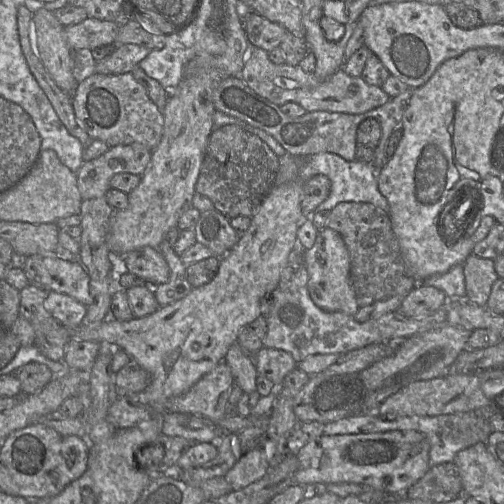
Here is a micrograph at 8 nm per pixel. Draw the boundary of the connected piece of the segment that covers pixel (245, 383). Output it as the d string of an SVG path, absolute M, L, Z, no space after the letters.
M238 343L229 348L223 362L230 368L235 384L246 393L256 392L258 374L254 360Z

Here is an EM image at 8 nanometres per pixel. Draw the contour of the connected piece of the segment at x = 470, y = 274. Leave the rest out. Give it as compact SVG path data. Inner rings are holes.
M471 254L461 266L465 277L466 299L476 305L486 306L492 285L499 278L494 259Z

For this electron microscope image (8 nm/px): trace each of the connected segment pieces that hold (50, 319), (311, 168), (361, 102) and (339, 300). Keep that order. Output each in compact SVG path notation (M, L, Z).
M29 284L20 290L20 316L26 318L35 331L34 344L48 359L63 362L64 348L71 340L70 329L55 319L44 307L44 301L50 291Z
M318 153L306 157L302 164L299 164L294 158L284 156L280 158L280 167L277 172L274 186L278 186L295 179L307 181L315 175L324 175L331 182L330 193L327 199L318 206L318 211L331 211L337 204L341 202L365 202L371 203L389 213L389 205L387 199L380 193L378 189L376 172L372 165L359 162L356 159L346 161L342 157L334 153Z
M253 47L247 54L241 78L258 95L276 105L293 102L307 112L328 111L347 114L362 114L385 104L391 97L380 87L367 84L361 76L352 77L339 69L326 80L319 80L315 74L308 74L299 66L275 64L269 59L268 51Z
M330 228L319 230L315 244L305 251L308 291L313 302L327 312L343 312L355 316L359 306L350 277L350 257L341 235Z

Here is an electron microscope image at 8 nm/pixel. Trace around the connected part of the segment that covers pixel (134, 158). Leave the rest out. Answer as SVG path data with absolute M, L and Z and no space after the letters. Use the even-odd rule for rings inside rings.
M138 143L110 147L103 155L84 161L77 174L83 200L106 197L111 179L119 173L142 175L150 164L152 151Z

